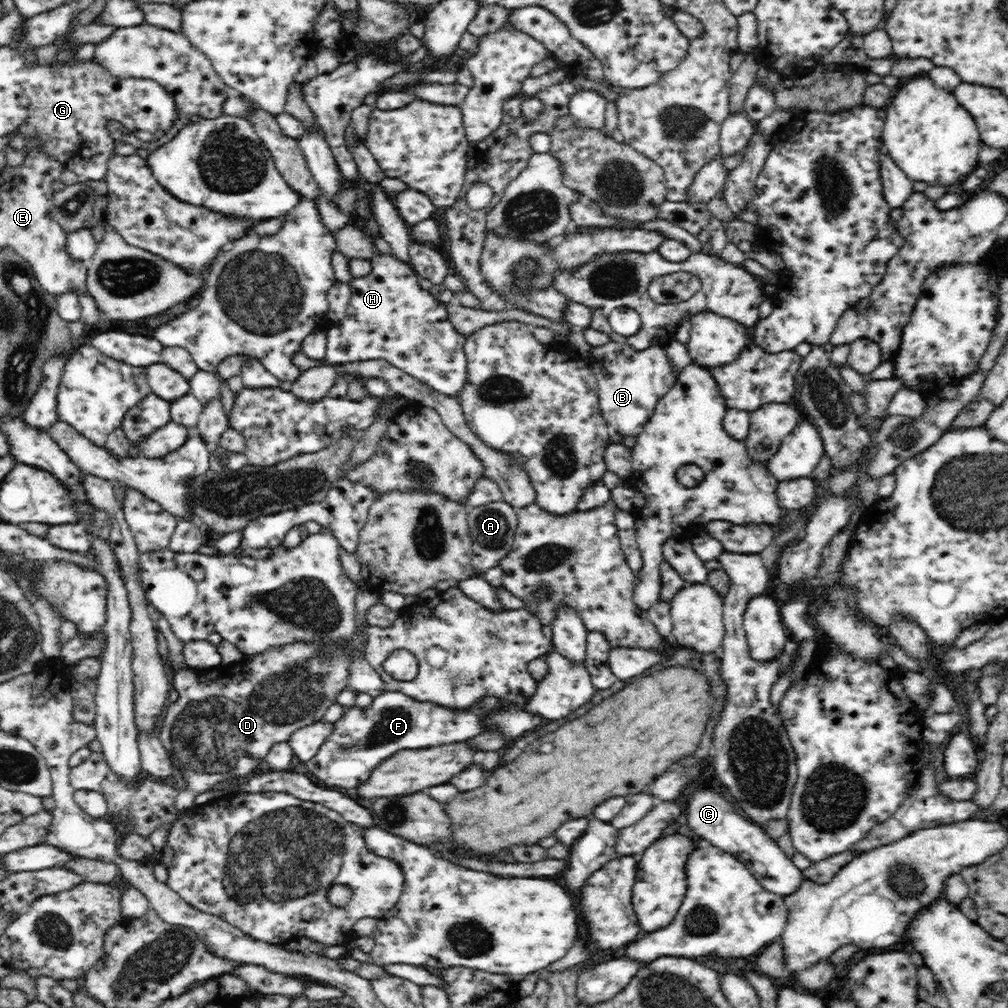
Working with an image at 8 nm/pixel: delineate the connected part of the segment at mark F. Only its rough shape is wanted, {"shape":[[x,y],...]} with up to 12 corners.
{"shape":[[401,692],[344,707],[304,766],[357,788],[394,752],[465,742],[498,708]]}

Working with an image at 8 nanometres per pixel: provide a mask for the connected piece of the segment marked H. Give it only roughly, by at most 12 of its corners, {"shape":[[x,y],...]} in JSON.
{"shape":[[379,252],[326,329],[325,362],[384,360],[439,395],[469,376],[467,336]]}

